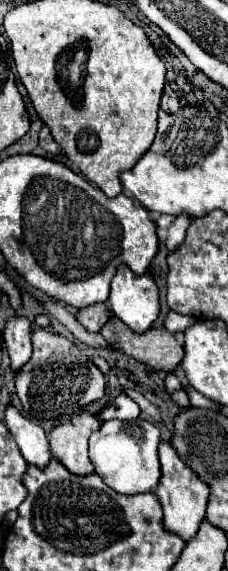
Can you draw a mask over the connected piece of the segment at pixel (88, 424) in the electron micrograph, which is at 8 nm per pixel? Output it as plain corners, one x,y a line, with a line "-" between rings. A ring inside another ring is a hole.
83,411
81,415
53,427
49,433
53,457
57,457
75,475
91,475
93,463
87,455
87,441
89,435
99,427
101,421
89,411

